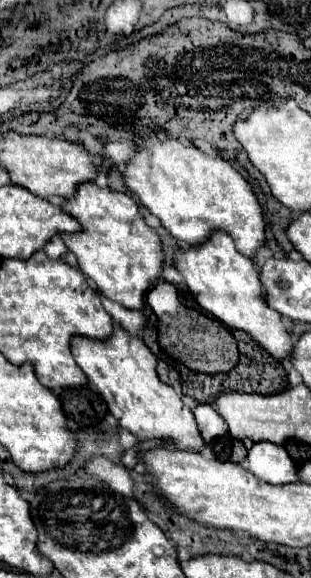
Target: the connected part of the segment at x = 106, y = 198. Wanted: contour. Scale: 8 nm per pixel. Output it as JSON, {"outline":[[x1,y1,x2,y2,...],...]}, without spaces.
{"outline":[[86,182,78,186,74,198,62,208,82,224,82,232,62,234,64,244,76,254,80,270,94,282,102,296,130,310,142,310,146,292,162,276,164,252,158,234,146,226,138,204,124,192]]}

